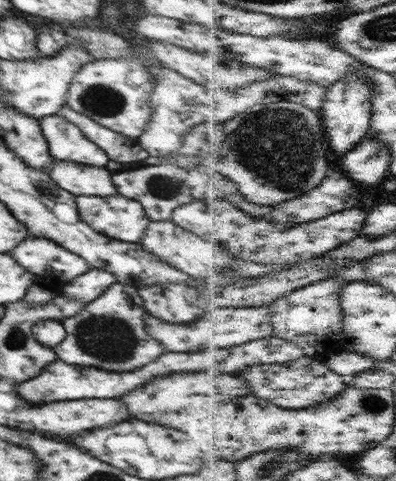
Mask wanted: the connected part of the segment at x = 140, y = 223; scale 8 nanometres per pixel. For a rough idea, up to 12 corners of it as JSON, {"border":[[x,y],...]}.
{"border":[[77,196],[83,222],[139,243],[150,223],[125,196]]}

